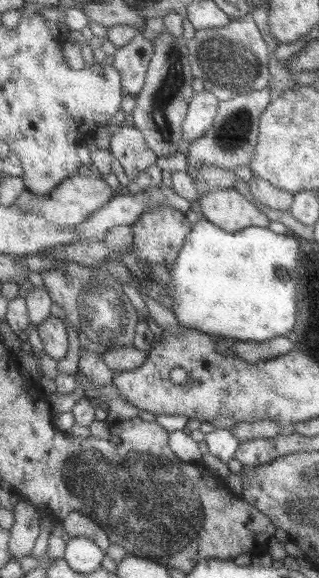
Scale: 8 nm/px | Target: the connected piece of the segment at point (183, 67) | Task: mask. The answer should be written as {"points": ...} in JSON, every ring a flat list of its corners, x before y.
{"points":[[165,28,160,36,151,41,153,58,148,64,143,89,136,97,130,124,143,133,145,142,158,157,166,157,177,153,179,142,183,140,183,119,187,115,189,101,194,96,191,86,194,76,187,60,186,40,175,37]]}

